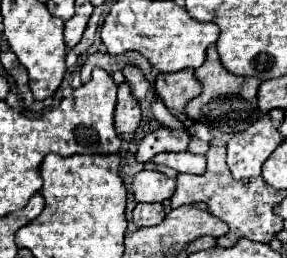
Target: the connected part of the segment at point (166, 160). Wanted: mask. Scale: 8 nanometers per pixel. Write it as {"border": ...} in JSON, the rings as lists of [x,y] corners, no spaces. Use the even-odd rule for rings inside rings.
{"border":[[[187,151],[185,153],[161,153],[161,155],[155,155],[149,163],[171,167],[177,173],[201,175],[205,171],[205,157],[203,155],[191,155]]]}

